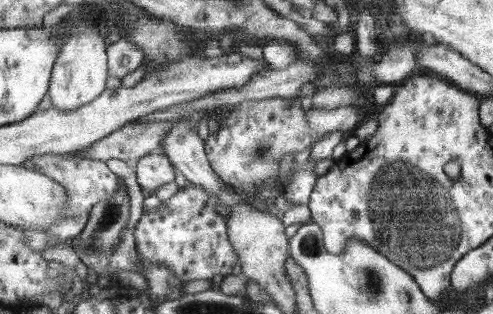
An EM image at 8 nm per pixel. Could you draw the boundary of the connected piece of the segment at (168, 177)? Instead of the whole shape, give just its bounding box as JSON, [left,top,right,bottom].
[135,150,177,194]

